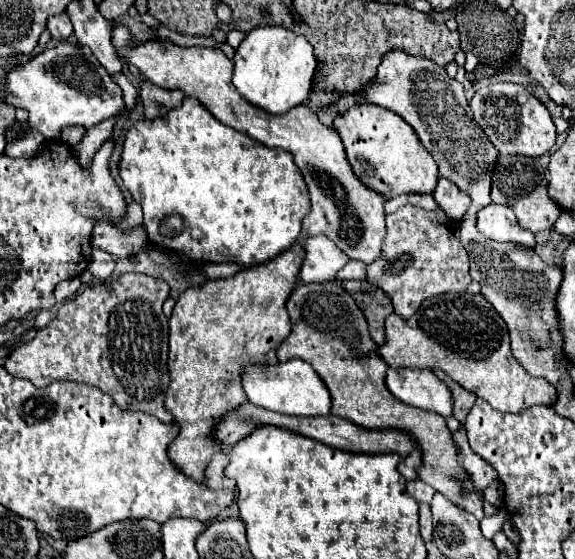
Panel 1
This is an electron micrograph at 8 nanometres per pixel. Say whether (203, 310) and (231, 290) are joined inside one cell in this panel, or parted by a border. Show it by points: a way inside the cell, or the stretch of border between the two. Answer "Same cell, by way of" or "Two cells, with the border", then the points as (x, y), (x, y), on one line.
Same cell, by way of (215, 296)

